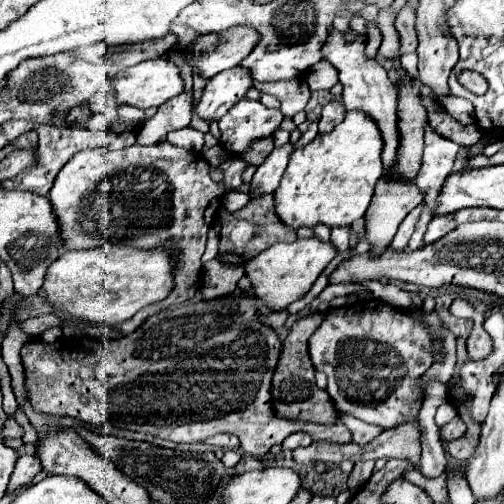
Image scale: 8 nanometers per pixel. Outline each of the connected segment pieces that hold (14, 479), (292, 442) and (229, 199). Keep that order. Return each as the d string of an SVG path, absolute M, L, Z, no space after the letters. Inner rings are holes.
M21 456L15 464L15 472L11 474L11 480L9 480L9 490L15 490L27 482L33 480L35 474L41 472L41 462L37 456Z
M295 432L283 440L283 450L295 450L299 446L309 446L311 436L307 432Z
M239 190L229 192L229 194L223 198L223 206L225 206L229 212L241 210L243 206L247 206L247 202L249 202L249 196L247 196L245 192L239 192Z

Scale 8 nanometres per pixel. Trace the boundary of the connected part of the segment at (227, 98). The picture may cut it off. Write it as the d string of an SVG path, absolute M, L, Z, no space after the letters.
M231 68L207 80L203 96L195 108L197 116L207 124L217 122L233 104L237 104L245 92L251 88L251 74L243 72L243 68Z

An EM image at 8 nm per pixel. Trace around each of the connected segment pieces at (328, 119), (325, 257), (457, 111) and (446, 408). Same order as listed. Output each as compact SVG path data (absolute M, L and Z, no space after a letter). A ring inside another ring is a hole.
M331 100L327 106L323 106L321 120L319 120L319 134L331 132L339 122L345 118L345 108L339 100Z
M317 238L309 240L295 240L291 244L275 244L261 252L259 256L251 258L245 266L245 274L251 280L251 290L255 296L273 312L287 310L291 302L303 298L325 266L335 258L335 248L331 242L321 242Z
M447 96L447 100L443 100L443 108L461 124L471 124L475 122L475 112L473 112L473 104L465 98L455 98L455 96Z
M445 402L436 411L435 422L439 428L450 422L458 415L457 408L452 402Z

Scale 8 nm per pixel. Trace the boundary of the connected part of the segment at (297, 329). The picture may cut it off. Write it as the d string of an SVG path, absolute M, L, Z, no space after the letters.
M313 314L313 316L297 320L293 324L291 332L287 334L287 338L283 340L279 364L277 364L273 380L271 380L271 408L275 410L277 416L283 416L287 420L315 422L315 424L335 424L339 420L339 412L329 402L327 392L317 388L317 384L315 384L315 368L313 368L309 352L307 352L307 340L319 328L321 320L323 320L323 314Z

